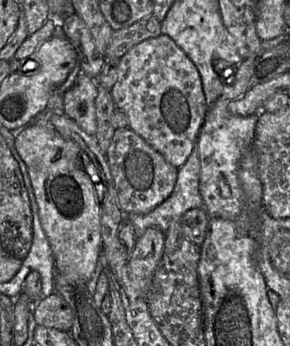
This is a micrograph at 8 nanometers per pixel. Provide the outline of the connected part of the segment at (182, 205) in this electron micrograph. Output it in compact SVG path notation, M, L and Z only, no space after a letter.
M196 143L185 164L178 168L177 181L171 195L149 213L126 214L125 220L130 220L138 238L150 227L159 228L166 233L170 225L181 221L188 210L204 207L199 189L200 171Z

